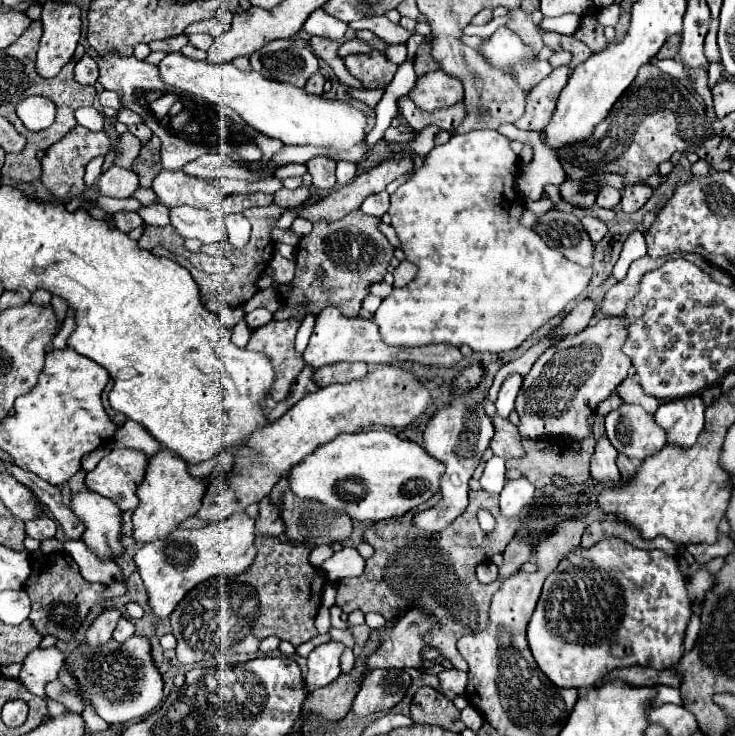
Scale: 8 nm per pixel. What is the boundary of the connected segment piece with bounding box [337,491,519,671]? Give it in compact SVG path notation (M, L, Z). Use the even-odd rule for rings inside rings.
M469 491L469 505L455 519L455 523L451 523L451 527L437 533L417 529L413 525L413 515L435 507L439 499L441 497L435 495L409 515L373 523L363 531L363 541L369 543L375 553L371 559L367 559L365 571L359 577L341 579L337 583L337 605L345 613L355 609L361 609L363 613L375 611L385 619L393 619L403 609L421 609L437 617L437 623L423 635L423 641L449 659L455 669L467 671L467 663L459 655L455 643L459 637L485 629L489 621L491 597L502 583L499 580L496 585L479 583L475 579L475 565L487 561L495 553L503 553L507 543L513 539L519 521L501 515L499 495L491 495L487 491ZM479 509L493 511L493 517L497 519L497 527L489 535L483 533L477 523ZM495 537L499 537L499 541L495 541Z

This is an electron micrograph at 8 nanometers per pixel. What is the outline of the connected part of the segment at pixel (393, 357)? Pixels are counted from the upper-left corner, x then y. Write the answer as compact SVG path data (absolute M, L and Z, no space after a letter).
M327 307L323 309L323 313L317 317L315 321L315 329L313 335L309 339L307 349L303 351L303 361L305 365L319 369L325 365L335 365L341 361L363 361L363 363L393 363L393 361L417 361L417 363L425 363L425 365L441 365L441 367L453 367L455 363L463 361L463 355L459 353L459 349L455 345L423 345L423 347L393 347L381 341L379 337L379 329L375 327L373 321L369 319L343 319L343 315L339 315L339 309L335 307Z

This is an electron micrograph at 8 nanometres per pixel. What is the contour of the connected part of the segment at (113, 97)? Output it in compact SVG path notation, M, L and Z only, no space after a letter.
M101 91L99 93L99 103L103 107L113 107L113 109L121 109L121 101L119 101L119 95L115 91Z

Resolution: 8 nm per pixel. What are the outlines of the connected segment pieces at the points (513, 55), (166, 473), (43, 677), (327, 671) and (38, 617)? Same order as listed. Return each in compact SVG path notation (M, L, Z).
M499 27L489 41L483 41L479 53L489 65L513 71L519 83L529 89L553 71L549 61L535 61L535 57L527 57L529 49L523 45L519 35L507 27Z
M169 449L157 451L153 457L149 457L145 477L137 487L139 505L133 511L133 537L141 543L149 543L151 539L169 535L183 519L199 511L205 489L207 477L193 477L187 469L187 463Z
M37 647L23 659L19 681L27 687L29 693L45 699L47 697L45 685L57 679L61 667L63 667L63 653L57 647L49 649Z
M329 641L329 643L315 647L309 653L309 657L307 657L309 671L307 671L307 677L305 677L309 691L325 687L339 677L339 673L341 673L339 659L341 659L343 651L345 651L343 643Z
M51 553L41 557L31 557L31 575L23 583L23 589L27 591L33 609L31 609L31 623L41 635L55 635L61 641L71 641L77 627L83 623L85 615L93 605L105 605L105 599L101 597L105 591L105 585L101 583L89 583L79 573L77 563L65 553Z

